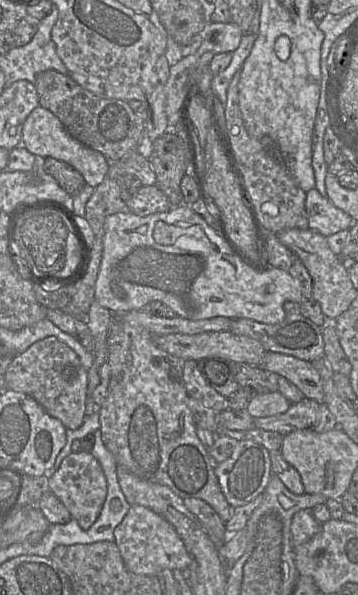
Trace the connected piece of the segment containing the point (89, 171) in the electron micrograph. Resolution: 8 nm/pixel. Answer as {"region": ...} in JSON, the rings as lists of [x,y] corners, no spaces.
{"region":[[[41,105],[31,111],[23,124],[22,145],[37,158],[51,157],[68,163],[80,172],[87,185],[94,188],[108,176],[109,160],[99,151],[75,139],[59,118]]]}

